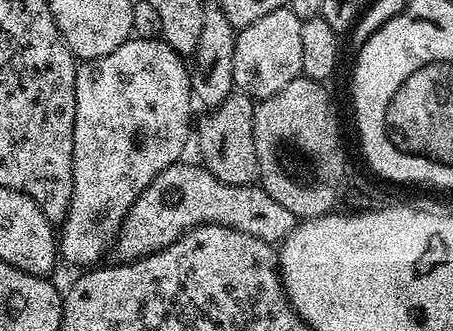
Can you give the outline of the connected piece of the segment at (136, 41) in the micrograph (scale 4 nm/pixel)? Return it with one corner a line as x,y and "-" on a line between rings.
133,37
131,40
123,42
114,52
110,52
101,58
90,58
79,63
76,71
76,119
74,120
74,156
72,157
72,171
74,172
74,188
72,189
72,199
68,215
65,216
62,225
58,230
58,254
61,259
73,262
80,268
88,268
99,263
103,254
107,255
112,246
116,243
116,237
120,235
120,230
124,227
124,217
130,212
130,208
142,196
142,192
152,183
166,167
181,161
184,145
190,142
190,127
192,122
192,79
190,70
184,67
185,59
181,55
174,53
163,40
154,38

